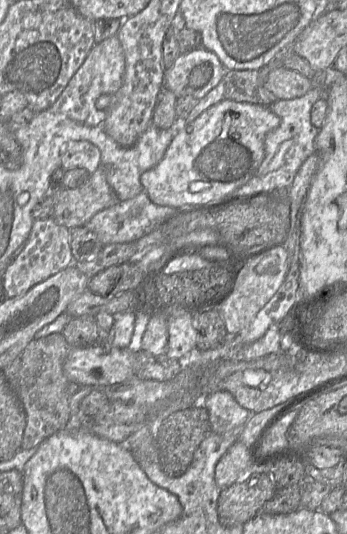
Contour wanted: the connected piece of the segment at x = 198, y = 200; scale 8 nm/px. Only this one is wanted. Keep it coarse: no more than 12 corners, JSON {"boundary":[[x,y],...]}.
{"boundary":[[222,100],[180,121],[141,174],[157,205],[225,202],[257,172],[280,124]]}

